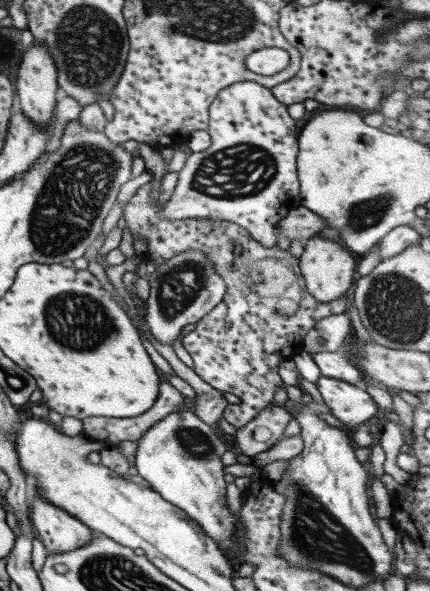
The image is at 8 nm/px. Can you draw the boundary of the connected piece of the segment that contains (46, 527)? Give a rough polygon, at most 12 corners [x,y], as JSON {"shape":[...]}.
{"shape":[[32,494],[31,523],[47,554],[76,550],[89,526]]}

